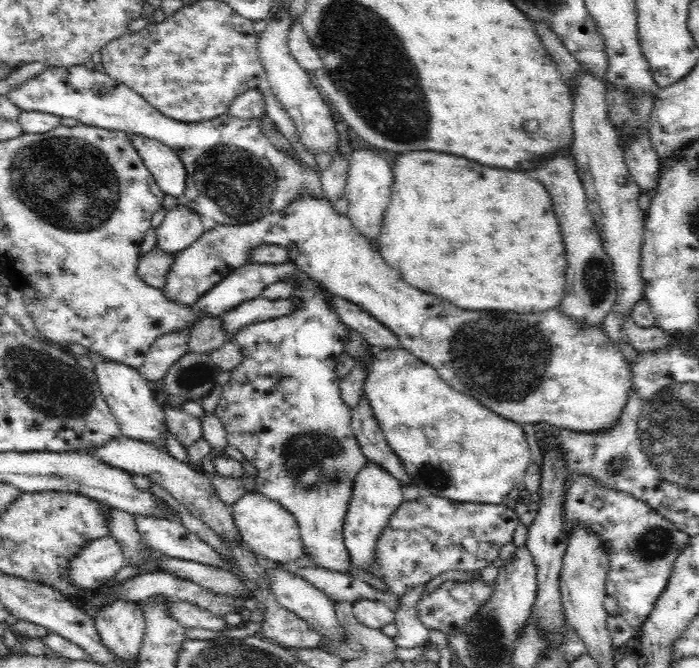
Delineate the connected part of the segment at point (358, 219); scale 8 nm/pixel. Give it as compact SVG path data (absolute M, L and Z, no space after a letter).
M355 150L348 156L348 174L345 186L344 197L348 199L348 210L346 217L350 219L350 223L354 228L358 229L358 233L364 237L376 248L381 233L384 213L388 208L390 196L392 194L392 166L391 160L384 160L378 154L374 154L372 150Z

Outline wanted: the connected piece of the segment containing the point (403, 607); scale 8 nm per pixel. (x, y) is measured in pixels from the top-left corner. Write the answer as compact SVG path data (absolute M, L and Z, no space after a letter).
M418 586L400 598L400 608L395 611L397 635L392 638L400 648L416 648L428 640L430 632L417 616L417 604L424 588Z

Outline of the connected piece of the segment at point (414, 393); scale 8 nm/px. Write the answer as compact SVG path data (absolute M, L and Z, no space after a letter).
M401 347L373 348L373 360L363 384L374 417L386 436L388 446L400 459L410 482L425 494L442 496L464 503L500 504L506 502L510 490L524 480L530 459L523 425L506 420L468 398L452 390L436 372L436 369Z

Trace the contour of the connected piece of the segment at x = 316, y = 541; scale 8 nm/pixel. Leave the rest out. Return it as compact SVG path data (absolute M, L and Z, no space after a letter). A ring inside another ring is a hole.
M303 275L302 286L295 288L294 291L294 305L296 310L288 316L282 316L282 318L276 318L276 320L261 321L253 323L248 326L242 326L239 332L232 337L232 341L240 348L242 354L242 360L236 368L231 370L230 379L221 385L221 392L218 398L218 403L212 415L216 416L224 425L226 429L227 441L230 446L238 448L242 454L244 454L245 460L248 460L250 464L254 465L257 470L255 475L255 488L254 491L264 496L267 496L270 500L276 501L281 504L288 512L294 515L296 522L299 526L299 533L302 537L302 543L304 546L304 553L306 556L316 564L317 567L322 567L331 571L346 573L350 569L351 556L347 552L344 543L344 537L342 537L342 526L344 524L344 516L346 514L348 500L350 500L350 490L352 490L352 484L354 484L354 478L358 474L358 470L364 466L366 457L362 454L358 441L354 437L352 427L350 426L351 410L344 405L342 397L340 396L339 382L341 377L336 374L335 366L340 355L345 352L345 347L348 343L348 332L345 324L336 315L335 309L323 298L323 287L310 276ZM284 378L292 380L292 382L298 382L298 388L296 392L290 392L286 390L286 394L282 394L282 383Z

